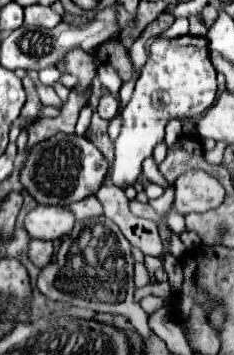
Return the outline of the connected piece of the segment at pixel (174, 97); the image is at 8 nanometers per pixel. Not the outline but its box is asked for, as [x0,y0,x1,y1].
[109,36,217,186]

